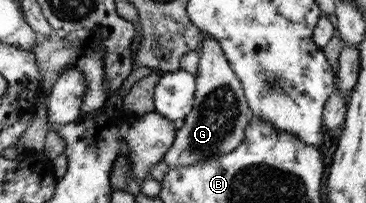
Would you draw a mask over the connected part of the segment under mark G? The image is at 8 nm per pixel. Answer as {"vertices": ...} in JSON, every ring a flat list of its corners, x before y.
{"vertices":[[210,36,203,40,196,74,195,103,176,131,175,141,164,155,169,167,192,166,213,156,225,156,241,145,245,128,253,118,244,90,229,65,221,44]]}

